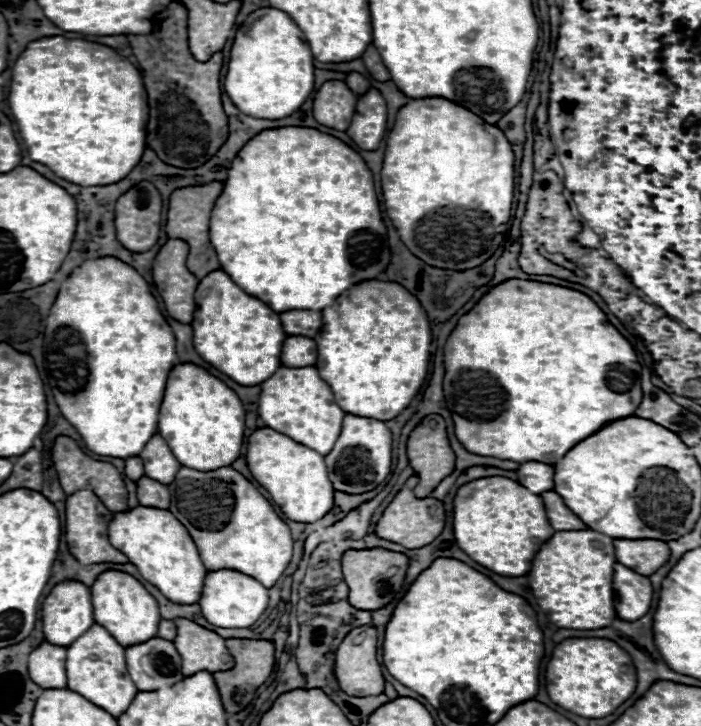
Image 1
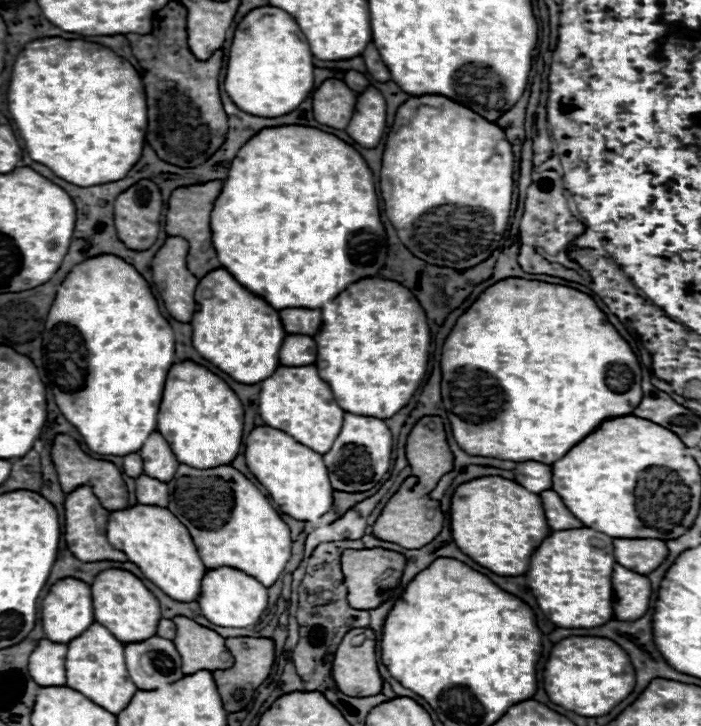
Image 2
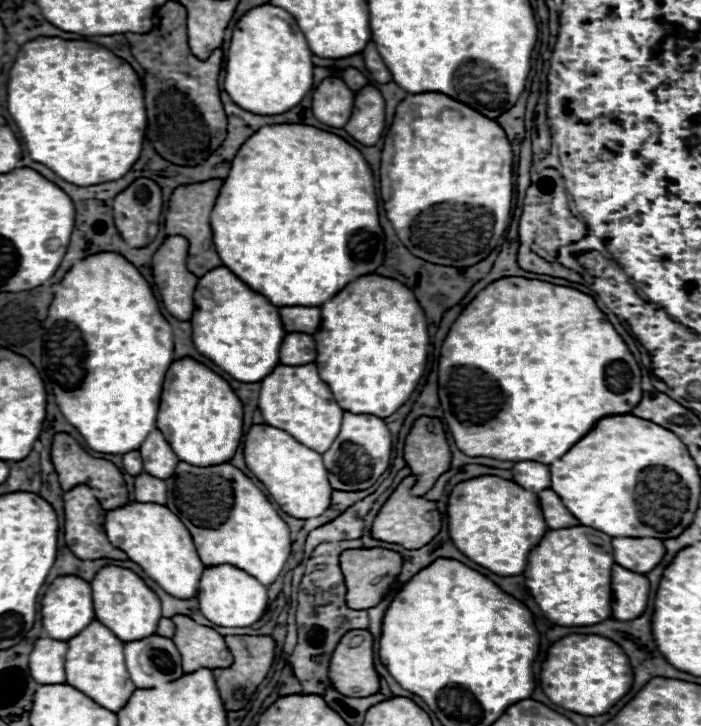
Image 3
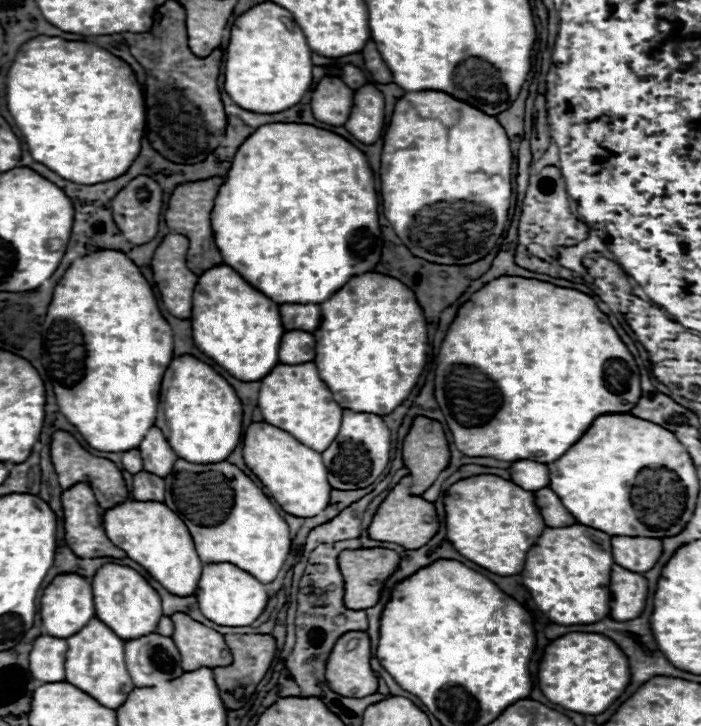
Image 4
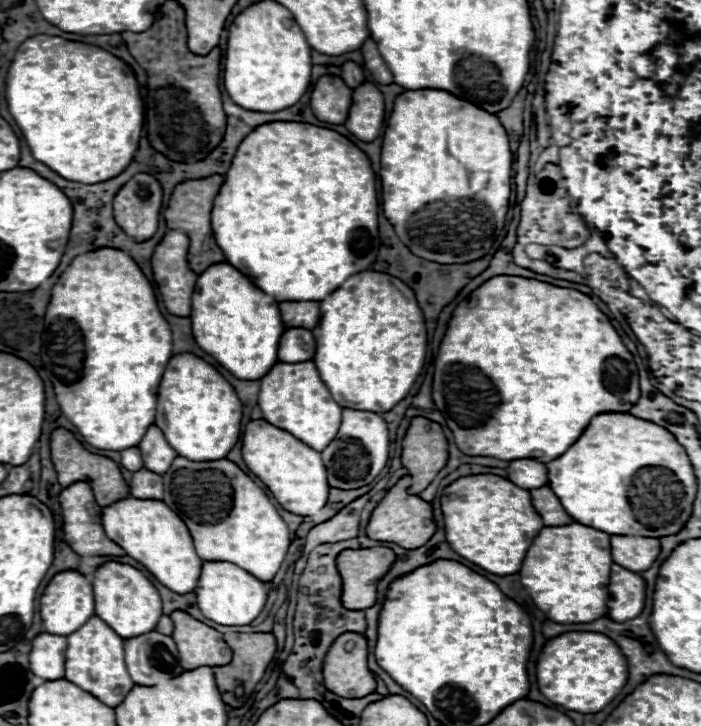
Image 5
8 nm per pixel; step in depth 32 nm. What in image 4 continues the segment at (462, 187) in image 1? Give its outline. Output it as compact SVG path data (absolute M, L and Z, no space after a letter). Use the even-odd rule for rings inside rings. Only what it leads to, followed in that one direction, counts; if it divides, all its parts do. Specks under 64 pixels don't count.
M406 92L394 108L392 122L384 134L384 148L382 148L382 168L380 168L380 182L382 182L382 202L384 202L384 214L390 220L394 232L404 242L404 246L418 258L424 258L434 264L448 264L448 266L466 266L482 260L490 250L498 244L498 240L504 234L506 222L508 222L508 210L510 210L510 196L512 196L512 162L514 154L510 150L510 140L500 126L496 118L480 114L470 104L462 104L460 100L454 100L452 96L446 96L442 92Z

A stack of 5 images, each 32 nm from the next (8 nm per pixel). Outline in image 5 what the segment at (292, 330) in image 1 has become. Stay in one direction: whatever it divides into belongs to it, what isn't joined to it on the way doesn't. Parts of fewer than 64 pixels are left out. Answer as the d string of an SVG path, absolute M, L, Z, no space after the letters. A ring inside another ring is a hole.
M282 302L280 316L286 328L314 330L320 322L318 302Z

